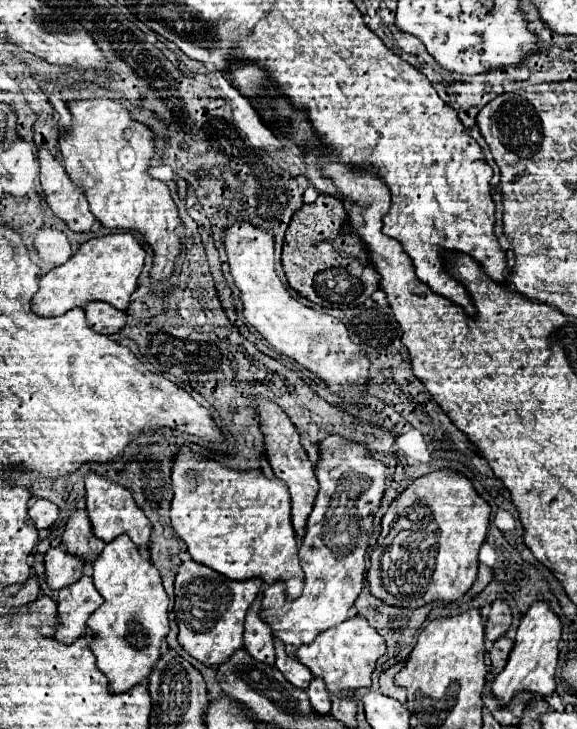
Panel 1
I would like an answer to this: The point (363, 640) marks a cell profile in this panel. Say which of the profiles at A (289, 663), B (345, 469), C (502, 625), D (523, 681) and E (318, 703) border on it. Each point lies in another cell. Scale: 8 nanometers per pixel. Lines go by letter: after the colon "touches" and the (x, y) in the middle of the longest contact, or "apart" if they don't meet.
A: touches (305, 665)
B: touches (319, 633)
C: apart
D: apart
E: touches (325, 684)

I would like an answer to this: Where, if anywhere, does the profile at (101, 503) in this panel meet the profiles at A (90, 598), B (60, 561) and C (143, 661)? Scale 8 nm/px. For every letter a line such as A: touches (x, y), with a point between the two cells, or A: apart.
A: apart
B: apart
C: touches (128, 536)

